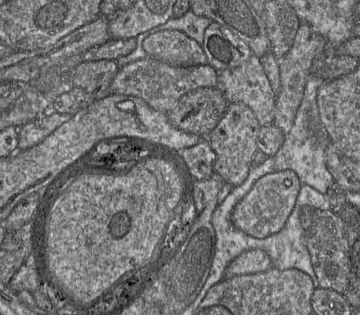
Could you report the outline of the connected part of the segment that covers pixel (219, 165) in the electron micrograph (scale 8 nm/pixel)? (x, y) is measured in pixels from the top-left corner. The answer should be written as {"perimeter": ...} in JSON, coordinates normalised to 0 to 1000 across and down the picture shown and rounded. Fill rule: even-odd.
{"perimeter":[[[636,327],[606,397],[586,416],[575,444],[597,483],[592,540],[625,581],[647,594],[672,584],[689,559],[708,486],[717,479],[714,438],[722,394],[706,356],[678,327]]]}

